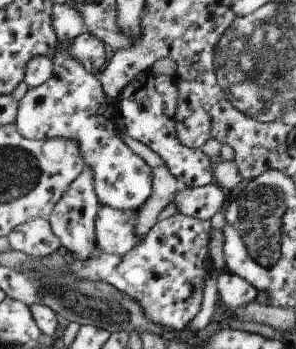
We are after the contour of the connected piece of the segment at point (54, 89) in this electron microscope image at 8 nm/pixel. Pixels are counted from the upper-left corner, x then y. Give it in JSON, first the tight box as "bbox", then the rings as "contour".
{"bbox":[17,41,154,210],"contour":[[[58,41],[59,49],[53,55],[54,71],[53,77],[40,87],[31,88],[26,97],[19,101],[19,111],[17,117],[17,127],[23,136],[39,142],[55,137],[65,137],[73,139],[79,143],[83,157],[85,157],[86,167],[93,167],[95,171],[96,191],[98,199],[102,205],[107,205],[119,210],[141,210],[147,199],[151,198],[154,191],[154,170],[147,164],[143,157],[139,157],[132,151],[127,143],[117,135],[120,124],[120,105],[114,103],[107,95],[99,81],[97,75],[87,71],[79,59],[73,57],[74,41]]]}

